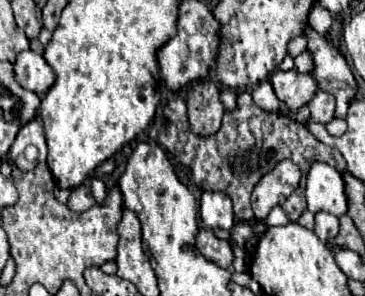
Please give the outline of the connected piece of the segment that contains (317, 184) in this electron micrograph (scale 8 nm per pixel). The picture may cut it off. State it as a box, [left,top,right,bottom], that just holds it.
[306,163,348,217]

